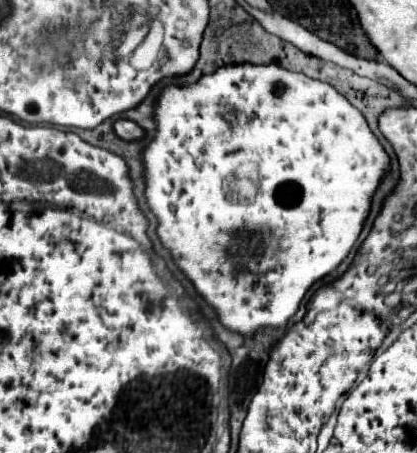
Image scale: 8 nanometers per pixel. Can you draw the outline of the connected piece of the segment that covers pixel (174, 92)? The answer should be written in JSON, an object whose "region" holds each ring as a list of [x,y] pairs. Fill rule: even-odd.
{"region":[[[245,63],[245,65],[219,67],[213,75],[201,77],[195,85],[165,87],[159,101],[157,101],[157,107],[155,107],[155,121],[157,121],[157,135],[143,151],[145,177],[147,177],[145,195],[147,195],[147,203],[149,203],[151,211],[159,219],[157,233],[159,233],[163,245],[173,253],[177,267],[193,281],[195,289],[215,307],[221,323],[227,329],[249,337],[249,335],[253,335],[255,329],[261,329],[261,327],[285,327],[287,321],[297,313],[299,303],[301,303],[303,295],[309,291],[309,287],[317,279],[321,279],[327,273],[331,273],[333,269],[337,269],[337,265],[351,251],[353,243],[357,241],[357,237],[363,229],[363,221],[369,213],[371,197],[373,197],[383,173],[389,167],[389,157],[383,151],[377,137],[367,127],[367,121],[363,119],[361,111],[355,109],[351,103],[347,103],[347,99],[343,99],[343,95],[335,87],[331,87],[329,83],[321,83],[317,79],[303,75],[303,73],[287,71],[279,65],[249,65],[249,63]],[[249,161],[259,165],[259,187],[257,187],[255,201],[251,205],[235,205],[231,201],[225,201],[223,179],[233,175],[233,171],[241,163],[249,163]],[[245,239],[251,239],[253,243],[257,243],[257,245],[253,245],[255,255],[251,255],[251,257],[233,253],[241,245],[241,241],[245,241]]]}

